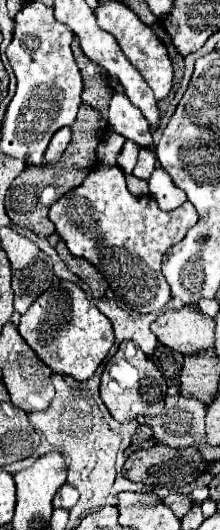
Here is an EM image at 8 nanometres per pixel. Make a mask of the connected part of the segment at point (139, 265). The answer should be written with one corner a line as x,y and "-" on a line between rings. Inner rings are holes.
100,165
100,167
92,169
92,173
84,179
82,185
78,185
72,191
68,191
66,195
62,195
58,199
58,203
54,203
50,207
48,217
56,225
56,233
66,241
70,253
76,255
76,257
84,257
92,265
96,265
98,271
110,283
112,291
116,293
116,299
126,303
128,307
132,307
138,313
160,311
170,301
168,281
160,273
162,255
172,245
182,241
186,231
190,227
194,227
196,221
198,221
196,209
192,207
190,201
182,203
174,211
162,211
158,207
158,203
150,195
144,195
144,197
130,195
128,189
126,189
126,175
124,175
124,171
120,171
120,167
110,167
110,165

